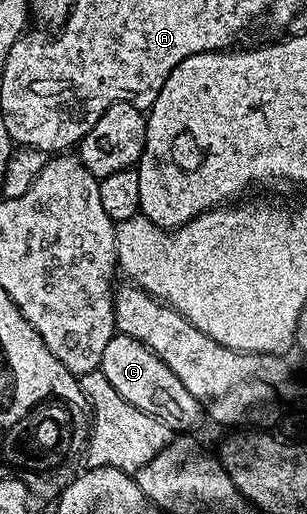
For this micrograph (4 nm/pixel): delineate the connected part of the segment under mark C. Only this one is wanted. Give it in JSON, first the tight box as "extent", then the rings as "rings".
{"extent":[99,334,203,433],"rings":[[[113,334],[111,341],[107,341],[107,346],[103,348],[103,361],[99,369],[103,377],[111,381],[115,393],[119,393],[123,401],[135,405],[135,409],[143,409],[143,413],[163,421],[168,427],[189,433],[203,419],[199,401],[195,401],[195,397],[187,393],[183,381],[179,381],[179,377],[175,377],[175,373],[171,373],[171,369],[167,369],[167,365],[159,361],[156,353],[147,349],[147,345],[135,341],[135,337]]]}

